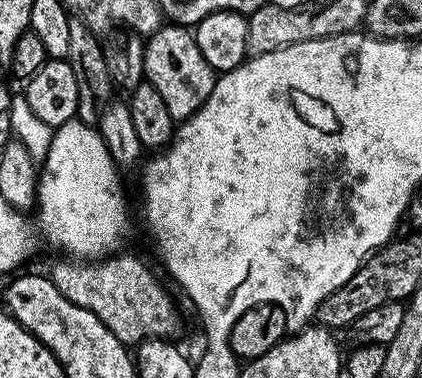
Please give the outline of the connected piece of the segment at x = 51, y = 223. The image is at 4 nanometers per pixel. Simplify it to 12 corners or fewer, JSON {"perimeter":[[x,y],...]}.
{"perimeter":[[96,126],[53,132],[37,223],[61,253],[118,250],[129,211]]}

